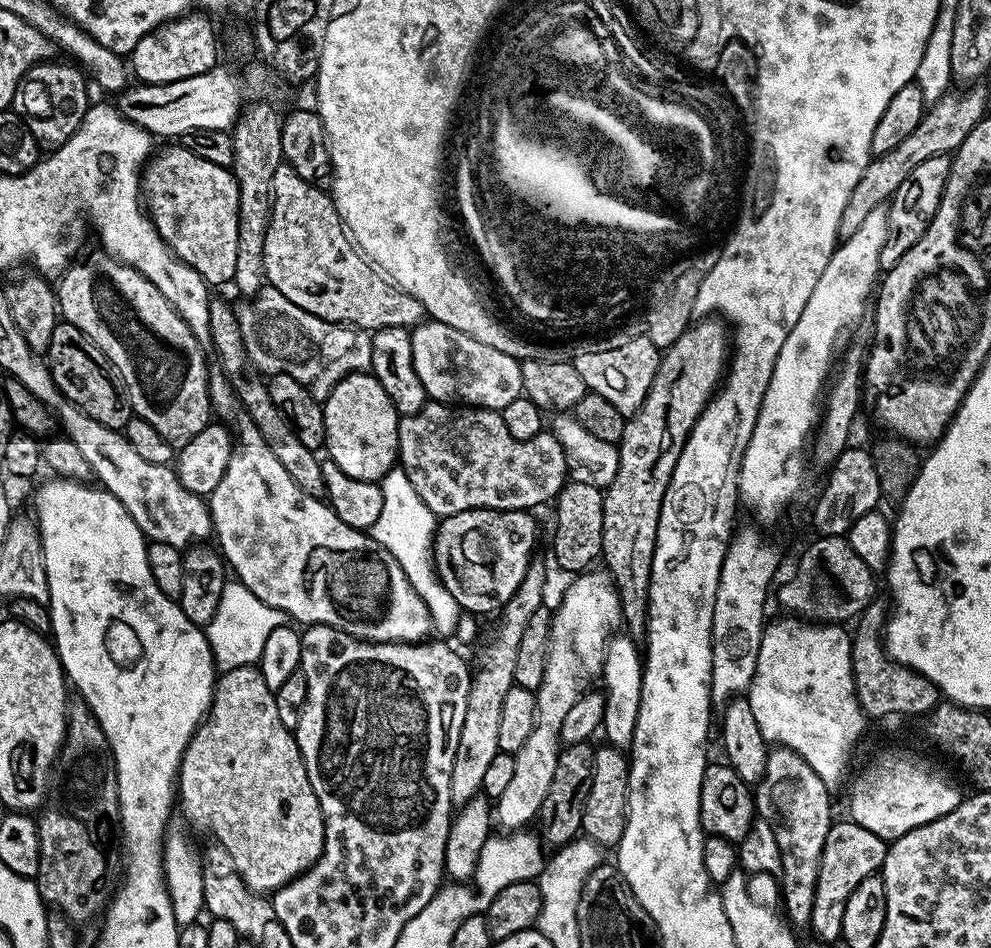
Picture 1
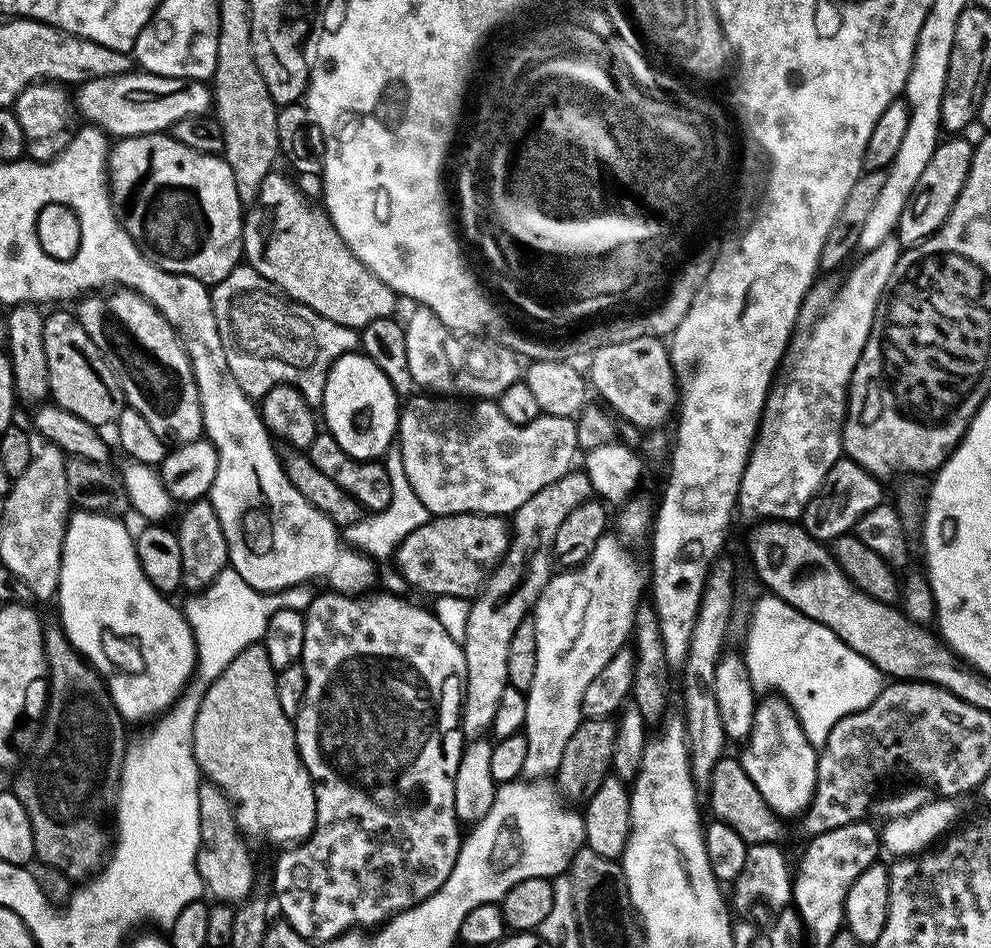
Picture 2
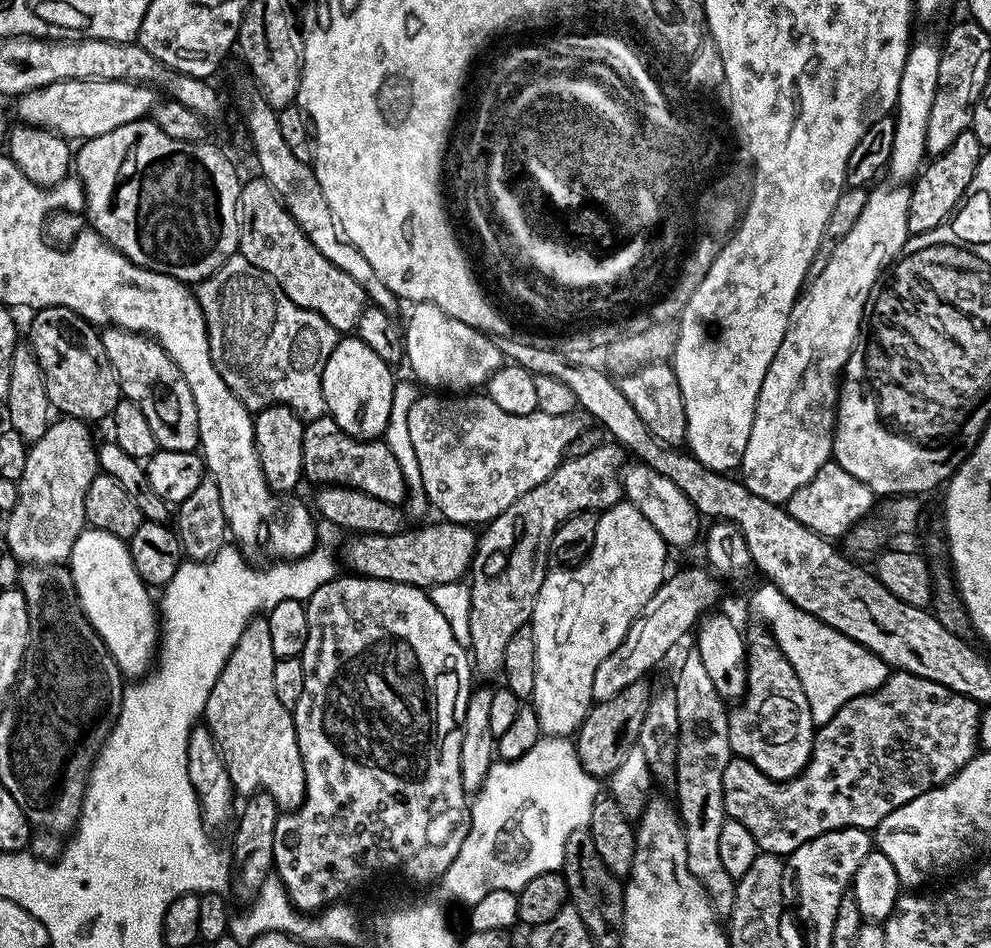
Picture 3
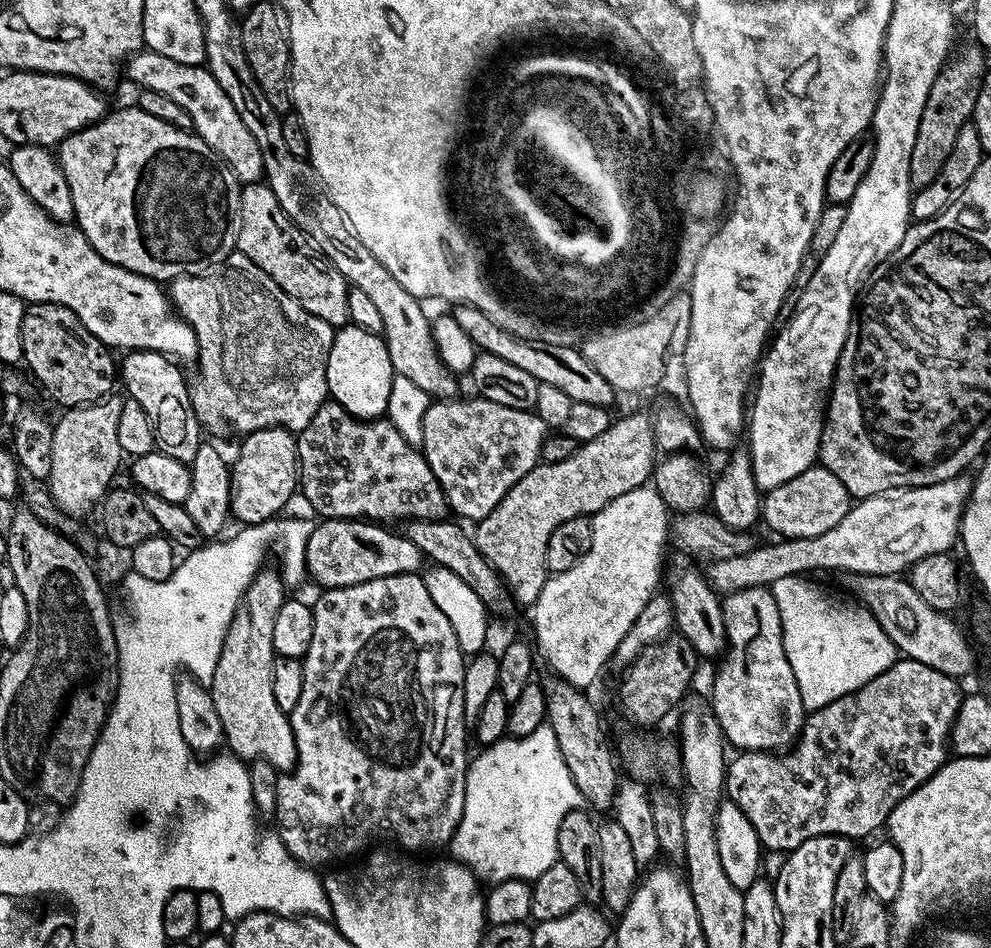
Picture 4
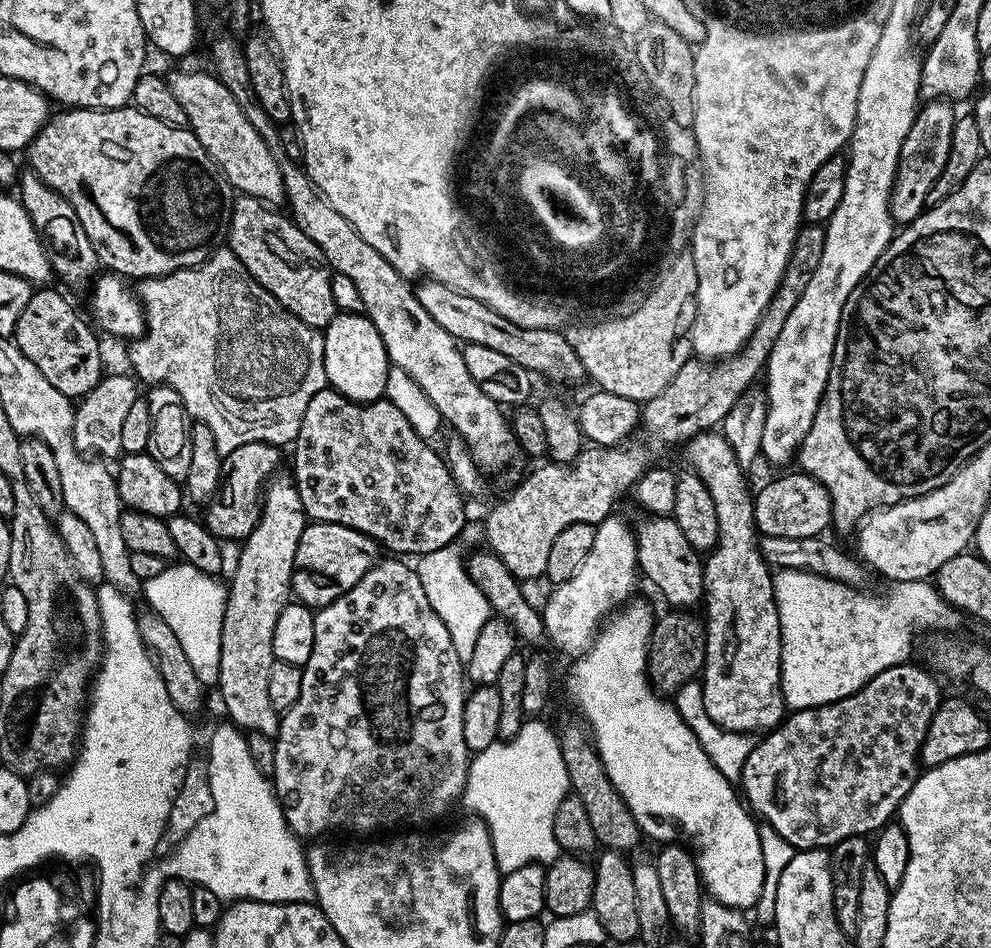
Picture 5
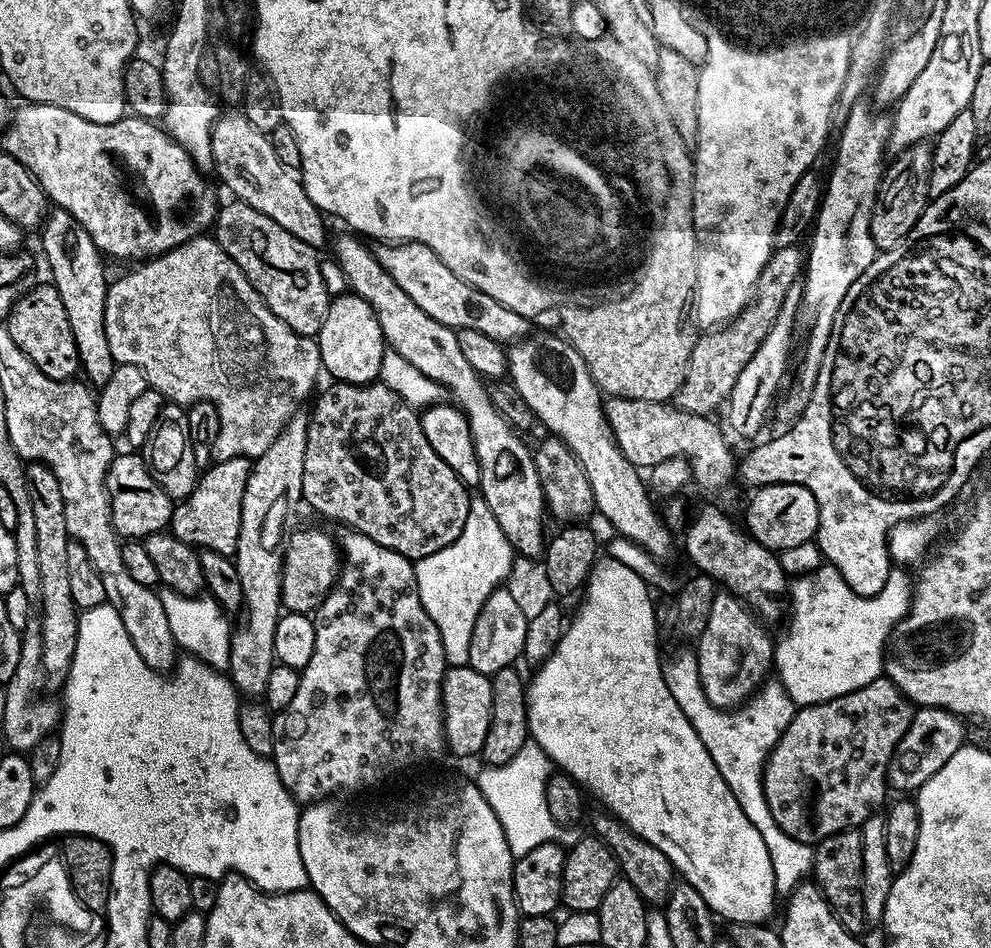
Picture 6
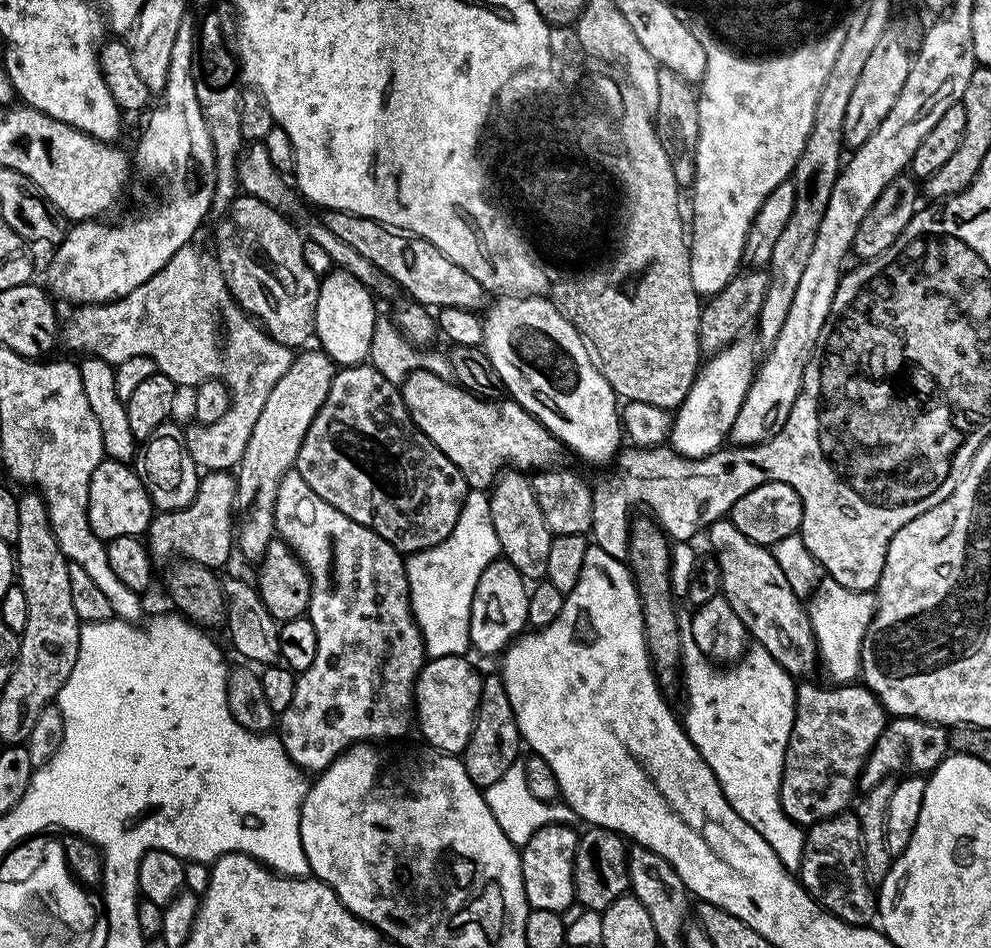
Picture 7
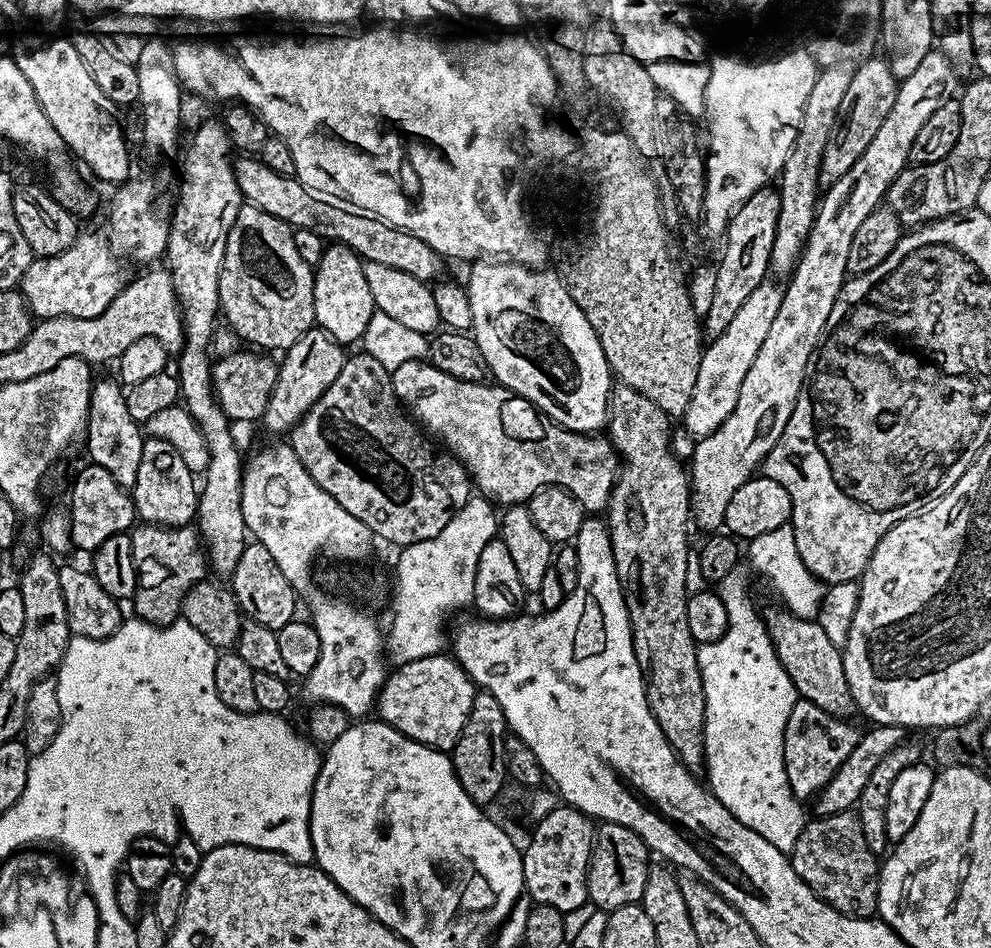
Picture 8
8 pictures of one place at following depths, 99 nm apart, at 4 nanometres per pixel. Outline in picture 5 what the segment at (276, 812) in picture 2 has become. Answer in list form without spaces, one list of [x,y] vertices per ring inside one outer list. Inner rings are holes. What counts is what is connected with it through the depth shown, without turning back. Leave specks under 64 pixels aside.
[[[276,474],[269,479],[260,506],[258,526],[242,542],[244,548],[236,560],[236,573],[232,576],[232,584],[228,588],[228,601],[224,607],[222,618],[222,654],[220,655],[220,700],[228,711],[227,719],[245,733],[261,732],[268,737],[275,737],[280,731],[281,713],[274,710],[270,702],[270,666],[273,662],[272,643],[274,642],[274,625],[278,622],[278,614],[292,596],[292,571],[294,570],[294,554],[298,550],[298,538],[302,538],[302,530],[306,523],[302,498],[296,489],[295,479],[291,475]]]

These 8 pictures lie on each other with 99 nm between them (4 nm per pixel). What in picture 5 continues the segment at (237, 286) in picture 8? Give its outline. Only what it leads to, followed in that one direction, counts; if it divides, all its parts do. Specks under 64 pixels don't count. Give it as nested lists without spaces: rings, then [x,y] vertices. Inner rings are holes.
[[[237,195],[232,202],[227,247],[240,259],[242,266],[246,266],[256,283],[274,294],[276,301],[291,316],[306,322],[311,328],[323,330],[338,315],[334,294],[330,294],[333,271],[320,247],[310,242],[295,222],[281,212],[253,196]]]

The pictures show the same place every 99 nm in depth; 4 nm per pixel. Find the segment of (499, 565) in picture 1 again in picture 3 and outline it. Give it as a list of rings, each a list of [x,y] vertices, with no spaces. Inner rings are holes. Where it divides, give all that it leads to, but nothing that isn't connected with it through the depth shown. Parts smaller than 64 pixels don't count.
[[[428,524],[417,532],[401,531],[394,536],[357,535],[347,541],[348,560],[353,573],[375,580],[393,580],[429,590],[436,584],[463,581],[476,557],[477,533],[467,524]]]

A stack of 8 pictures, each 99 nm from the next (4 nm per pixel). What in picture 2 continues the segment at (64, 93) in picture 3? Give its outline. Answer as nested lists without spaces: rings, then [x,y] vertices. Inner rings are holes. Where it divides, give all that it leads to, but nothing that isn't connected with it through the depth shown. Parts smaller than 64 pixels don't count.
[[[135,70],[111,76],[95,76],[93,80],[85,80],[74,92],[74,103],[77,113],[84,116],[89,125],[100,128],[112,138],[125,136],[141,136],[151,132],[168,132],[174,122],[187,116],[205,115],[213,107],[211,87],[203,80],[183,80],[169,76],[156,76],[153,72]]]

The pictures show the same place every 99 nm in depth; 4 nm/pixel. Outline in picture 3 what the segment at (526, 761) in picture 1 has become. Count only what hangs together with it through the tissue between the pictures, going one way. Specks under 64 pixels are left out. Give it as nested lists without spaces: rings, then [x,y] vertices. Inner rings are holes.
[[[621,502],[614,508],[605,508],[596,521],[596,537],[588,557],[575,568],[549,571],[544,577],[540,593],[532,607],[530,627],[534,634],[536,647],[536,677],[530,685],[532,692],[531,707],[536,710],[540,731],[544,736],[571,737],[586,718],[593,703],[591,686],[594,672],[611,651],[623,639],[636,616],[645,606],[648,597],[664,583],[666,571],[664,563],[668,560],[669,545],[650,526],[633,504]]]

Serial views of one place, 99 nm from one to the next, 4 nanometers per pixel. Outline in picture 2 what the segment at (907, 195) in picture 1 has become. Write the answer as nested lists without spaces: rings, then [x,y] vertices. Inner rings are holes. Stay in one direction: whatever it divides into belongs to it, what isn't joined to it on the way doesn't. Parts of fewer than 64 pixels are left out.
[[[952,134],[941,139],[940,145],[930,157],[930,163],[918,178],[918,186],[910,194],[908,204],[902,210],[902,218],[898,218],[894,236],[901,249],[913,248],[926,238],[930,238],[948,221],[950,210],[954,210],[954,202],[958,202],[958,194],[962,194],[962,186],[966,186],[966,178],[972,165],[973,141],[963,140],[960,134]]]

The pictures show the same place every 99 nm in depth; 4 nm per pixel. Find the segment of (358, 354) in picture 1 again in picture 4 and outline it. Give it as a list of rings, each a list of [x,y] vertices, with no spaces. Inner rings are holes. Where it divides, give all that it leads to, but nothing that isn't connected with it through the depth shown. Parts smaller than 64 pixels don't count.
[[[238,250],[230,253],[226,266],[221,267],[219,270],[199,276],[179,276],[167,285],[166,291],[171,299],[173,309],[178,313],[180,319],[185,320],[196,332],[198,354],[196,355],[195,363],[197,365],[200,364],[200,373],[197,374],[196,384],[194,380],[190,391],[192,393],[194,414],[199,418],[201,425],[205,429],[216,428],[223,420],[230,427],[237,428],[240,434],[247,434],[263,428],[286,428],[292,430],[310,426],[310,418],[314,418],[314,414],[329,399],[326,366],[328,365],[328,346],[334,335],[332,325],[325,322],[322,318],[310,314],[297,300],[287,296],[274,282],[274,278],[270,278],[270,274],[266,274],[266,270],[254,266],[254,262],[250,262],[250,258],[246,258],[246,254],[242,254]]]

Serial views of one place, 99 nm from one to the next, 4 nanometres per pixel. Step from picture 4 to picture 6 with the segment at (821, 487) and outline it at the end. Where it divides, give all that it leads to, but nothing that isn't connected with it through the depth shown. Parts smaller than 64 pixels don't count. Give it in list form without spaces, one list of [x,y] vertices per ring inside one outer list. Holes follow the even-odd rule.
[[[768,482],[748,500],[748,509],[744,512],[743,527],[752,539],[762,546],[772,549],[777,554],[784,554],[787,548],[800,548],[811,541],[818,530],[818,502],[814,494],[806,486],[798,486],[795,482]]]

